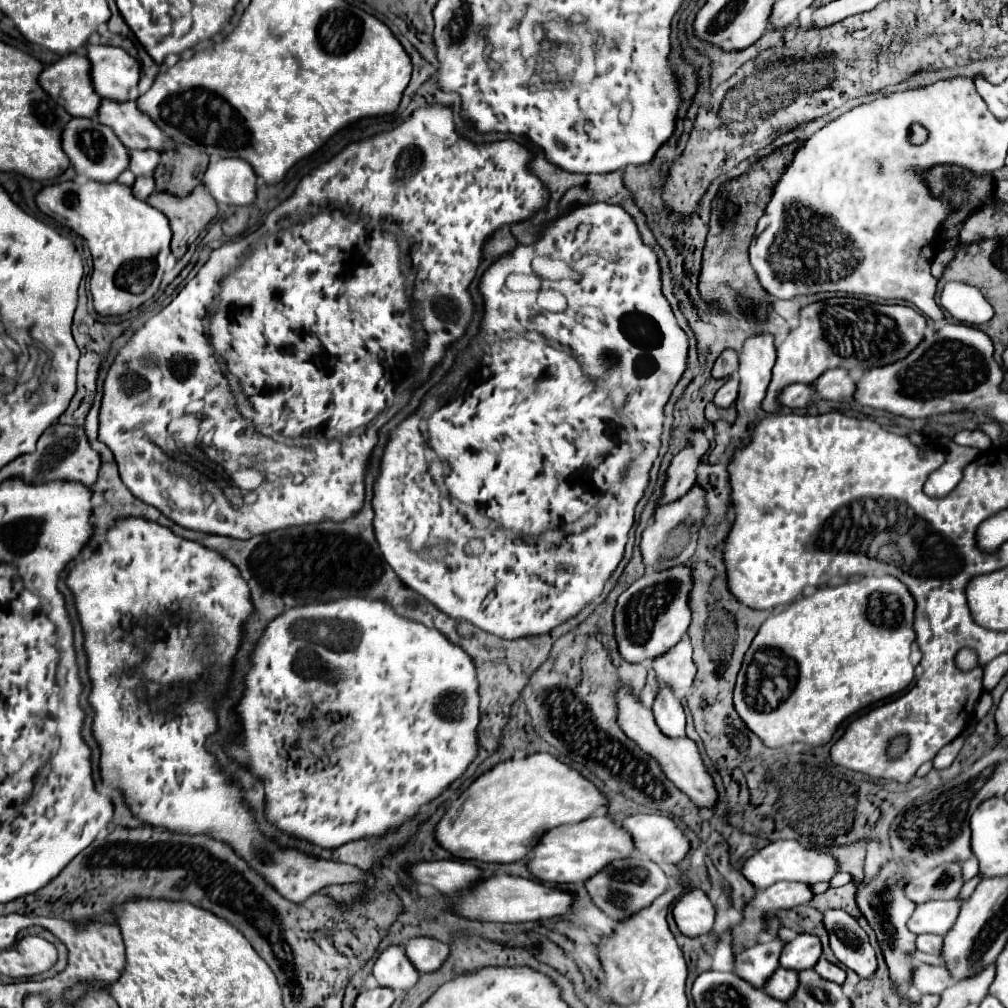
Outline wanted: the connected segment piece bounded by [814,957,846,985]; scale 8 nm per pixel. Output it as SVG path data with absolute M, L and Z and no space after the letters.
M822 957L822 961L818 961L818 963L814 965L814 969L816 969L816 973L818 973L822 979L826 979L826 981L834 981L834 983L838 983L838 985L842 985L842 983L846 981L846 971L840 969L838 965L826 961L824 957Z

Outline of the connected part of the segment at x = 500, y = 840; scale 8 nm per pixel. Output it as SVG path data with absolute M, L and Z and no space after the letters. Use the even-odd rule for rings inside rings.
M534 753L522 761L504 761L496 765L486 775L478 777L460 797L451 803L438 823L436 839L454 857L484 861L484 863L514 863L528 857L538 845L538 837L548 833L558 825L572 825L594 815L604 815L608 811L610 799L582 773L574 767L558 761L550 753Z

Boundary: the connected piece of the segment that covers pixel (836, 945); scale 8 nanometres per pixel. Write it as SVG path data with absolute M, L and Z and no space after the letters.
M826 909L822 911L822 923L836 959L862 979L870 977L876 971L876 953L856 919L842 909Z

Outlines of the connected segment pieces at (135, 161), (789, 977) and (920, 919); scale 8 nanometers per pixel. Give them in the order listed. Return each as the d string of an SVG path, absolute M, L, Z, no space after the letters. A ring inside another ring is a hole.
M130 151L130 171L134 175L152 175L160 163L160 155L154 151Z
M776 969L764 983L764 991L780 1001L788 1001L794 993L794 989L798 987L798 975L796 971L788 971L788 969Z
M950 899L950 901L926 901L924 905L918 905L914 915L908 921L908 929L916 935L920 933L934 933L934 935L946 935L954 919L958 917L964 899Z

